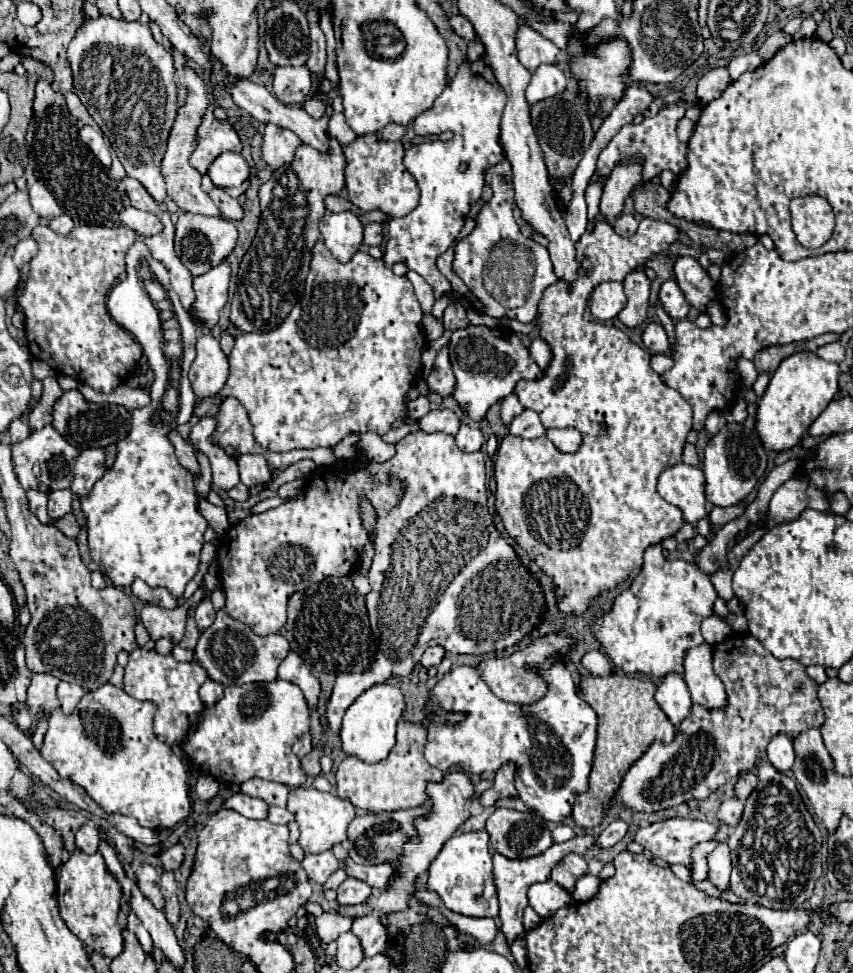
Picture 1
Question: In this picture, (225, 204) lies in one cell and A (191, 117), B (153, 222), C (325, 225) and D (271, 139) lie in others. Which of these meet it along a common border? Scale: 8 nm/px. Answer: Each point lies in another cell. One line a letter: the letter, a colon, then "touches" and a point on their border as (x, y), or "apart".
A: touches (216, 205)
B: apart
C: apart
D: apart

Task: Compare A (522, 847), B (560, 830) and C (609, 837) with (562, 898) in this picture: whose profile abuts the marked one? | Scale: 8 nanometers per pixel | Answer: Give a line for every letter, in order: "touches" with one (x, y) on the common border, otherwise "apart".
A: apart
B: apart
C: apart

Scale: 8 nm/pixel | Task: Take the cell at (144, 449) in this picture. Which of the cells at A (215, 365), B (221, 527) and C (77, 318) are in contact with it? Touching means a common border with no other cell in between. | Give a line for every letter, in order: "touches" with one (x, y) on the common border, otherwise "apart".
A: touches (190, 366)
B: touches (201, 513)
C: touches (121, 325)

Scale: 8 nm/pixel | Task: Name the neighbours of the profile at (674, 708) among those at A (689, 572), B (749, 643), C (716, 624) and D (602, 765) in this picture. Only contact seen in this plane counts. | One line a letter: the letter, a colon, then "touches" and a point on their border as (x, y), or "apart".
A: touches (668, 672)
B: touches (686, 716)
C: apart
D: touches (660, 707)

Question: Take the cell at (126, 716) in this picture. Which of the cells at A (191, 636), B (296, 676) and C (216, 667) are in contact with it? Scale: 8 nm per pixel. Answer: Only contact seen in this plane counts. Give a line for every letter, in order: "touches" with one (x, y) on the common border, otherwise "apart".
A: apart
B: apart
C: apart

